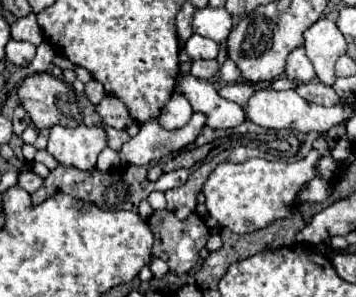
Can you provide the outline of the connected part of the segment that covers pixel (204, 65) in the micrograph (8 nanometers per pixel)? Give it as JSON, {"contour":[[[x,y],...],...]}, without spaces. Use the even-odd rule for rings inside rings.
{"contour":[[[197,59],[197,61],[191,61],[191,75],[193,77],[199,77],[199,79],[211,79],[219,69],[219,63],[209,59]]]}

